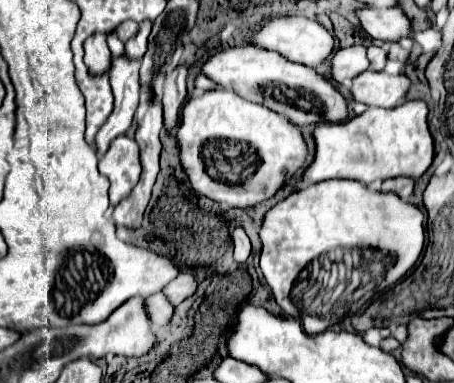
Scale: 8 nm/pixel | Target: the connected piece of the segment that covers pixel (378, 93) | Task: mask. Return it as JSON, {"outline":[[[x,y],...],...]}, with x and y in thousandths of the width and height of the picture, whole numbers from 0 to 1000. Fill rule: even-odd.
{"outline":[[[800,185],[800,196],[786,196],[773,227],[778,258],[791,269],[804,269],[808,279],[844,279],[844,285],[870,285],[888,269],[896,253],[896,238],[905,232],[905,206],[896,196],[857,196],[848,185]]]}

